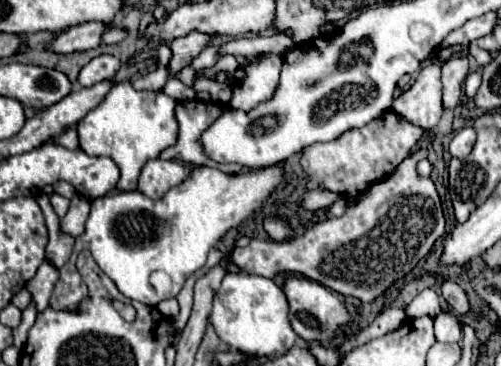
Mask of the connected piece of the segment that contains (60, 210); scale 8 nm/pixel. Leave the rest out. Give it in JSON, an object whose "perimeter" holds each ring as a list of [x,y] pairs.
{"perimeter":[[[51,193],[51,195],[49,195],[49,201],[51,201],[51,205],[53,205],[53,209],[55,209],[55,213],[57,213],[59,217],[63,217],[63,215],[67,213],[67,209],[69,209],[69,199],[65,199],[65,197],[57,195],[57,193]]]}

